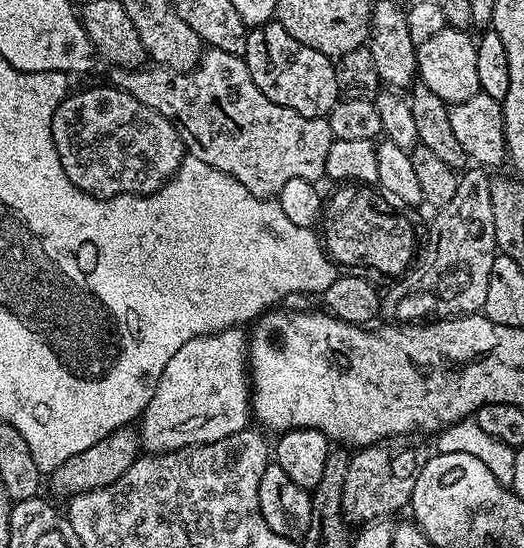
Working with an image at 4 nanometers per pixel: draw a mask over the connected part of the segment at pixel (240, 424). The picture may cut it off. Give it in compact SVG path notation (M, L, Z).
M230 326L215 334L188 340L188 344L168 360L168 368L164 368L156 392L137 423L141 449L150 454L167 454L180 448L212 444L247 429L252 422L251 393L245 329Z

